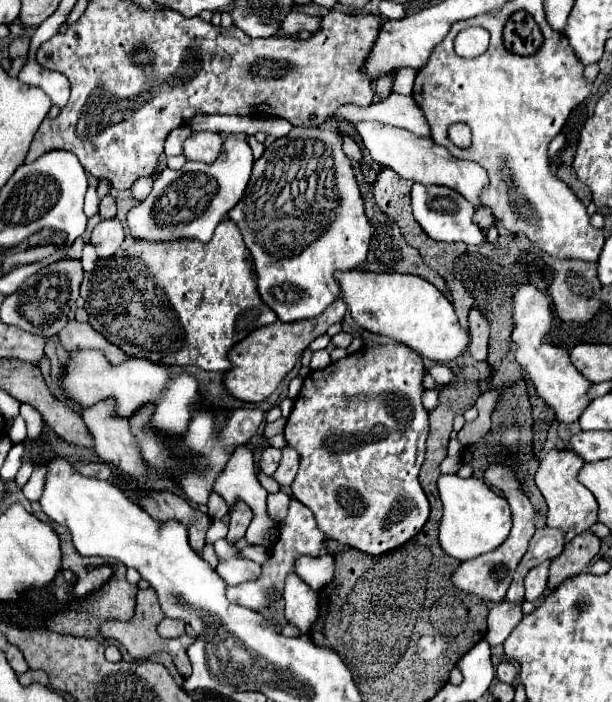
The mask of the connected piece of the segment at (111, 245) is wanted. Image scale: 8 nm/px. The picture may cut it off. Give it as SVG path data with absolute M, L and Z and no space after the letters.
M119 219L101 221L91 233L91 245L97 249L97 255L101 259L111 257L121 247L123 239L125 239L125 229L119 223Z

